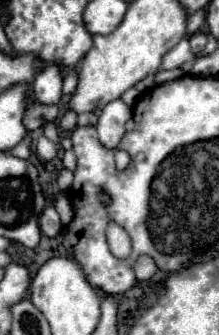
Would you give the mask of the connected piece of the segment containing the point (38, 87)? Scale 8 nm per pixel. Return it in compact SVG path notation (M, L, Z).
M50 65L44 71L40 71L34 79L34 95L40 103L58 103L60 95L62 95L62 77L58 67Z

